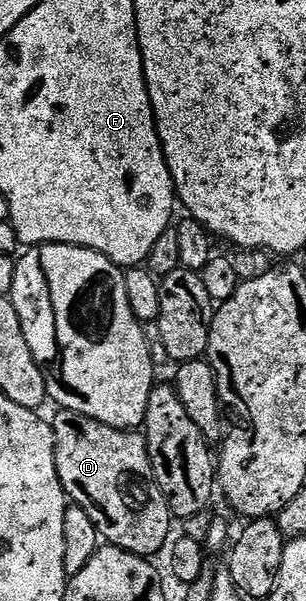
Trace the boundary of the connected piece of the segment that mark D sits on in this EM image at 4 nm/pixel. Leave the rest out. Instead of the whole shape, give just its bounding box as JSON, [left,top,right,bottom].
[51,409,171,556]

